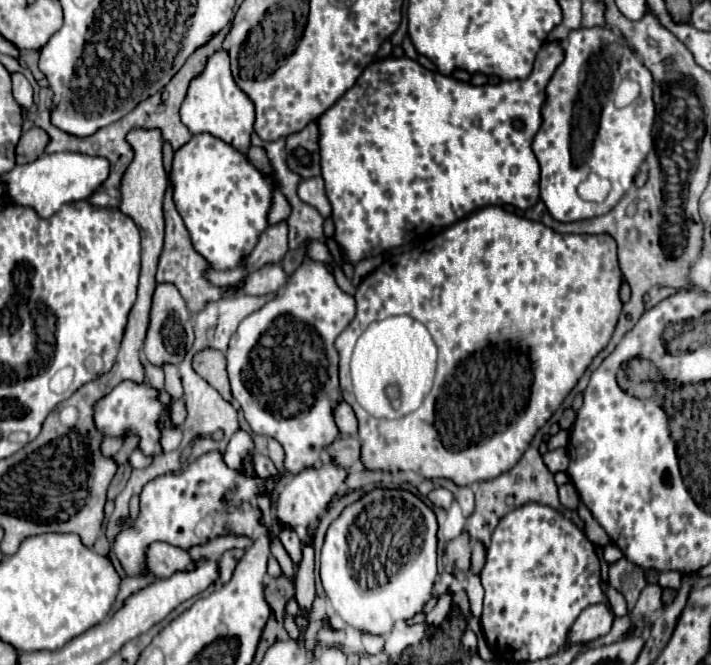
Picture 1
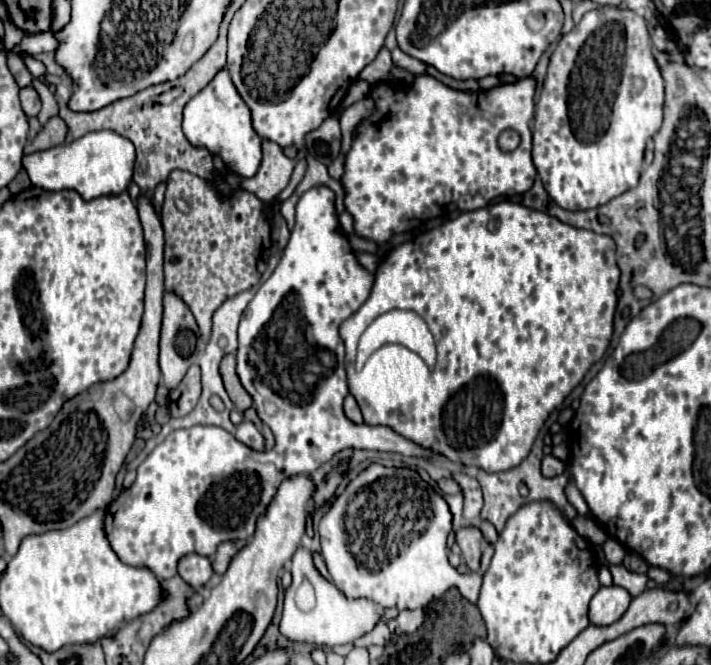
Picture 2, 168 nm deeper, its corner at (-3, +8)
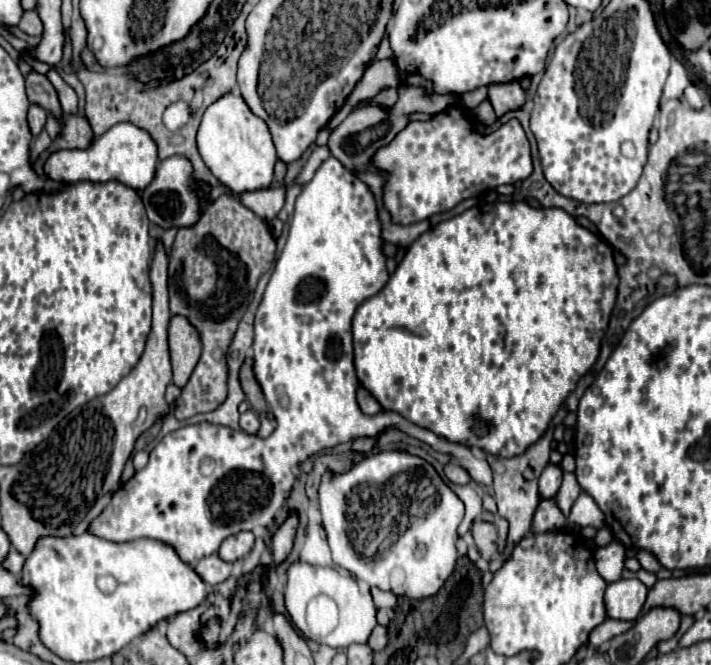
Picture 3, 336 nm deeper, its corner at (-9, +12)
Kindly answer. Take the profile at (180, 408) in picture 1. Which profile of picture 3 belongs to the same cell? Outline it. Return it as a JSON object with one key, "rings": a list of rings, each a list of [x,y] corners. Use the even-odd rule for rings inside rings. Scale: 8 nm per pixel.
{"rings":[[[220,195],[210,205],[204,203],[204,213],[192,229],[178,229],[168,267],[170,313],[186,317],[196,327],[202,341],[202,357],[174,403],[178,421],[198,413],[210,413],[226,401],[226,351],[252,301],[256,283],[260,275],[272,267],[274,255],[276,241],[268,225],[230,195]]]}

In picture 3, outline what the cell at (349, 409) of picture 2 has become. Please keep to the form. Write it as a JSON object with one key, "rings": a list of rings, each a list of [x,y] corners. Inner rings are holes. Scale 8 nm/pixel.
{"rings":[[[364,387],[358,389],[358,405],[366,415],[376,415],[382,411],[382,405],[378,403],[378,399]]]}

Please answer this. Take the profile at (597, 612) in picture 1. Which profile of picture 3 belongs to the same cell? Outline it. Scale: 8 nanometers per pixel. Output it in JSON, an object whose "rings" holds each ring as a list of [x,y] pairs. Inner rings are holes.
{"rings":[[[618,579],[606,587],[606,613],[610,619],[636,621],[642,615],[642,607],[648,595],[648,587],[640,579]]]}

